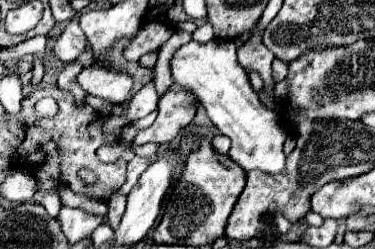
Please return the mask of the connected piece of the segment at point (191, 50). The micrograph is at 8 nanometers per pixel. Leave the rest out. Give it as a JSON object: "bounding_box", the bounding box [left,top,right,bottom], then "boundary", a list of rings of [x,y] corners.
{"bounding_box":[171,40,287,174],"boundary":[[[191,40],[175,52],[171,72],[175,84],[191,90],[205,106],[207,116],[219,132],[231,138],[229,158],[233,162],[237,162],[245,172],[257,168],[267,174],[277,174],[285,168],[283,142],[287,138],[287,130],[281,126],[279,116],[259,102],[245,70],[237,64],[235,44],[231,40],[211,40],[207,44]]]}

